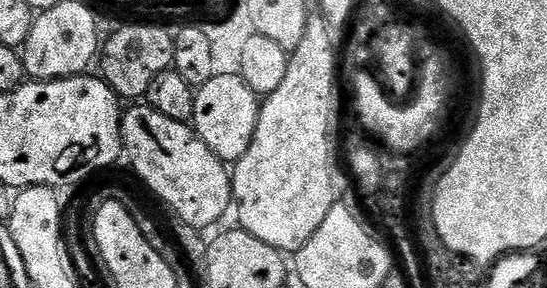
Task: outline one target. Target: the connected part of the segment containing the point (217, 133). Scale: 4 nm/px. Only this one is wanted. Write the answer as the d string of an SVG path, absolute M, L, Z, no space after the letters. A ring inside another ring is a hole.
M216 73L213 80L195 90L193 129L207 145L209 152L216 154L225 164L234 164L241 156L245 156L245 152L249 152L253 132L257 128L260 105L260 99L238 73Z

